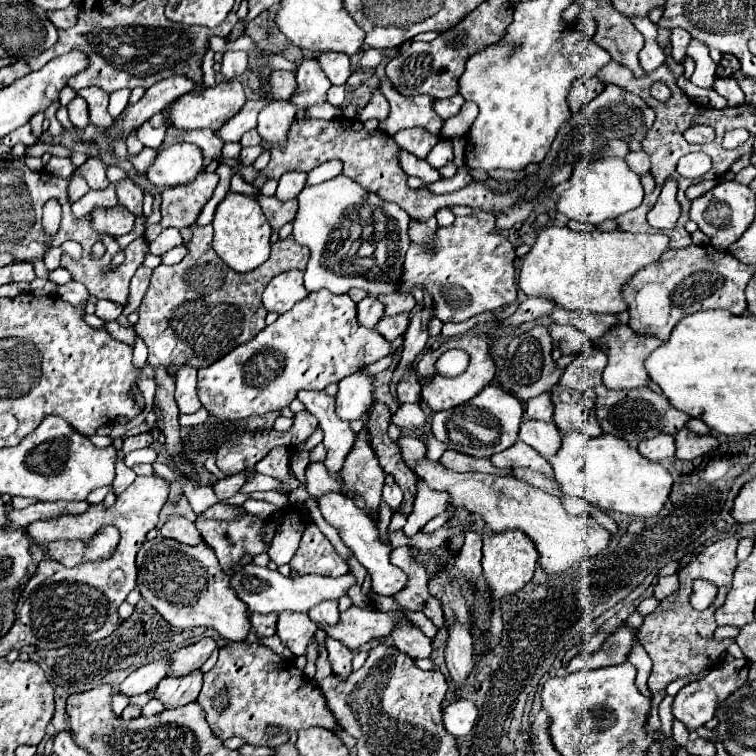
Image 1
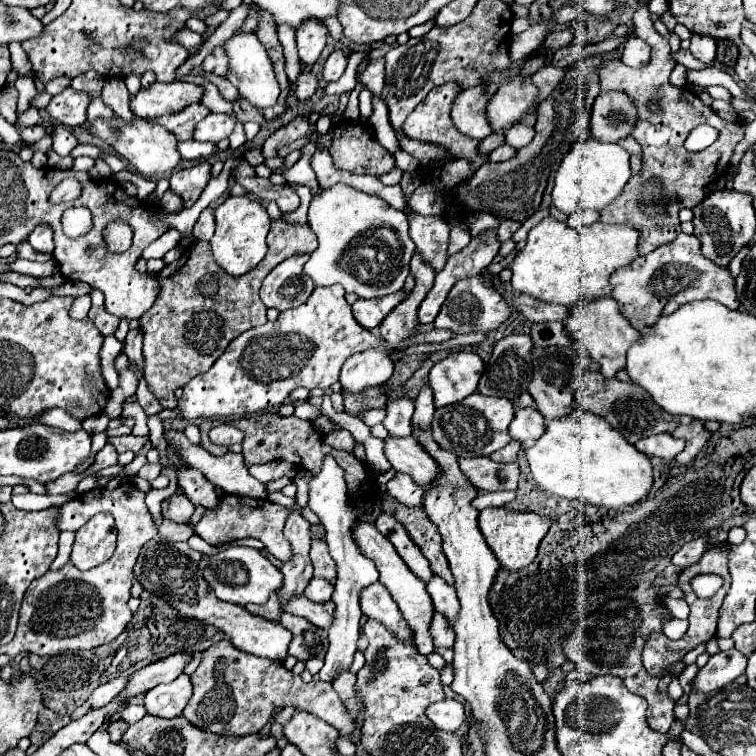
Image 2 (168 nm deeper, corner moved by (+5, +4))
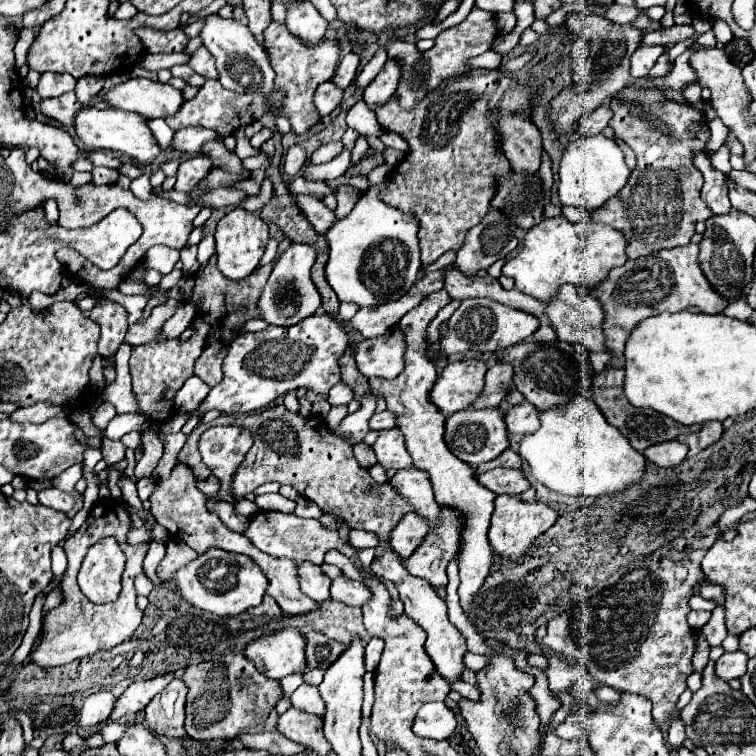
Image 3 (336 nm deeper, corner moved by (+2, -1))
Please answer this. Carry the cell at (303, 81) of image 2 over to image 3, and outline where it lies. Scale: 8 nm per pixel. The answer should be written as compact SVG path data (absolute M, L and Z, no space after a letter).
M331 81L321 83L315 89L313 105L315 105L315 109L317 109L319 115L329 115L339 103L341 103L341 89L335 87Z

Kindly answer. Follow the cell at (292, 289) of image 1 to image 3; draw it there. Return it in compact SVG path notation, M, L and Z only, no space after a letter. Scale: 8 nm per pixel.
M291 243L289 249L283 251L283 255L279 257L279 261L273 267L273 273L261 293L259 299L259 309L261 309L261 319L267 321L269 325L295 325L299 323L303 317L313 315L319 305L321 305L321 297L317 287L311 281L311 267L315 263L315 249L309 245L301 245L301 243Z

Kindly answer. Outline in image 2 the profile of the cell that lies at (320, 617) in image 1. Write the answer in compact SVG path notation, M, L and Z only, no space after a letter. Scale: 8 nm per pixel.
M312 576L306 590L304 590L304 596L312 602L328 602L332 598L332 592L334 592L334 586L330 580Z

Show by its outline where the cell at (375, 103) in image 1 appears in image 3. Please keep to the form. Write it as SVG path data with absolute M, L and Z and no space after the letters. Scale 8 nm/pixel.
M379 49L379 51L373 55L373 59L371 59L371 61L359 71L359 75L355 77L355 87L357 87L357 89L365 89L365 87L381 73L385 61L387 61L387 51L385 51L385 49Z

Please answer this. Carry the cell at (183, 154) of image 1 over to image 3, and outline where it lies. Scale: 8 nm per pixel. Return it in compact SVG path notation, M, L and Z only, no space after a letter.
M95 107L83 109L75 117L75 131L77 131L79 139L85 143L87 149L117 151L117 153L131 157L139 165L151 165L161 155L161 147L157 145L155 135L151 133L151 129L147 125L147 119L139 117L137 113L127 113L123 109L103 109L103 111L95 109Z

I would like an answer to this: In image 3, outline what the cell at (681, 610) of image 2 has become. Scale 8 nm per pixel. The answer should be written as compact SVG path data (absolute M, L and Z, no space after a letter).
M692 610L687 616L687 621L692 628L701 629L706 623L708 623L710 617L711 612Z

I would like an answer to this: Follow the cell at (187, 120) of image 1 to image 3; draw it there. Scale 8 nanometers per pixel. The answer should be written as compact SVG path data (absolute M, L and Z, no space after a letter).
M129 79L105 93L103 101L123 111L139 113L147 119L169 117L179 111L185 97L171 85L163 85L151 79Z

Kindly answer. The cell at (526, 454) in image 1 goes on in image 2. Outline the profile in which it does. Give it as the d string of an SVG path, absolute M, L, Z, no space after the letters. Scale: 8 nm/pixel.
M512 440L512 442L508 444L508 446L504 446L502 450L494 452L494 454L490 456L490 460L494 460L494 462L504 462L504 460L514 460L514 462L516 462L516 456L518 456L518 450L520 450L520 442Z

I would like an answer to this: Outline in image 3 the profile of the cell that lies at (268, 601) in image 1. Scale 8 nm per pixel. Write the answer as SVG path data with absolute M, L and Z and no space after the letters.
M209 549L207 553L199 555L193 563L179 569L173 579L177 583L177 593L183 599L215 615L239 615L249 607L257 607L267 591L267 577L263 571L259 571L259 565L255 565L251 557L219 549Z

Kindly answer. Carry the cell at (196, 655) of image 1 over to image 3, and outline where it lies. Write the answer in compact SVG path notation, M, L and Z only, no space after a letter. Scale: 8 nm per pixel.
M165 673L165 675L159 675L159 677L153 677L153 679L147 679L147 681L135 681L131 683L125 693L117 699L117 707L113 709L113 713L109 715L107 721L95 725L95 729L91 729L91 735L93 733L99 733L103 725L115 721L115 719L121 719L125 715L135 715L139 713L141 709L145 709L145 705L157 695L161 693L171 681L175 679L173 673Z

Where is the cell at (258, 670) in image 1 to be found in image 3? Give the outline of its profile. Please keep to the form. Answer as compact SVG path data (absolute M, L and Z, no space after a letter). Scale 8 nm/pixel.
M243 653L223 655L215 661L191 665L181 679L189 687L185 705L185 729L187 735L195 741L235 739L241 731L261 725L275 703L283 697L281 683L259 673L255 669L255 663L249 661Z

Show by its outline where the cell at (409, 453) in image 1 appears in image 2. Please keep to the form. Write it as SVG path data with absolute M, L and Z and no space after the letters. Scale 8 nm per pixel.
M398 398L386 404L386 416L382 424L392 436L410 436L410 418L414 414L414 402L408 398Z

